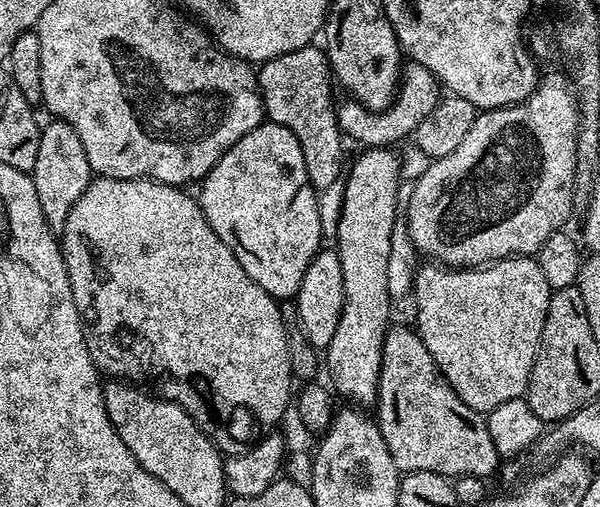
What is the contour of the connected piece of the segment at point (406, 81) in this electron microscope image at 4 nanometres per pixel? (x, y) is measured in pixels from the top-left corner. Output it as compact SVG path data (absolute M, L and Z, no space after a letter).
M409 61L404 64L401 72L401 85L397 89L397 95L393 98L393 104L382 111L372 111L356 101L340 104L337 107L337 120L341 126L342 136L354 139L362 143L362 148L388 147L392 148L393 143L401 143L408 140L416 131L419 121L435 109L435 105L443 98L443 88L437 78L423 65Z

